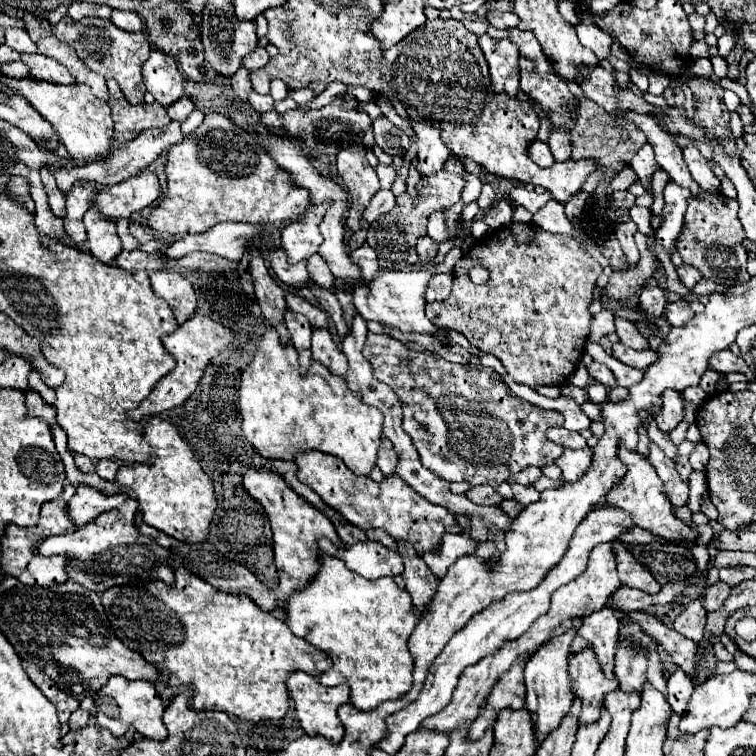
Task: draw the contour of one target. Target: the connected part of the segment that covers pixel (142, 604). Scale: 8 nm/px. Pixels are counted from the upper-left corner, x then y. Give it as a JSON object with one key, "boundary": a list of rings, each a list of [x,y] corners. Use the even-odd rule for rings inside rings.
{"boundary":[[[186,567],[176,569],[174,587],[168,587],[162,581],[152,581],[144,587],[118,585],[104,591],[102,605],[114,635],[128,649],[142,653],[148,663],[166,667],[170,671],[172,687],[188,685],[194,689],[192,707],[198,711],[226,711],[228,715],[254,723],[282,719],[290,709],[286,691],[288,675],[292,671],[304,671],[318,677],[332,667],[324,651],[296,637],[284,621],[276,619],[272,613],[264,613],[250,597],[216,591],[210,583],[196,577]]]}

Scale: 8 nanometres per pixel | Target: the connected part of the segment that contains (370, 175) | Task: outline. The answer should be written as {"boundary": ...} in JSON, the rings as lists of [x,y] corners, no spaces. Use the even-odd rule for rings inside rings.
{"boundary":[[[346,147],[338,153],[338,173],[344,179],[344,185],[350,193],[350,209],[346,223],[352,231],[358,231],[364,209],[368,207],[372,195],[380,189],[378,175],[374,167],[366,161],[364,147]]]}

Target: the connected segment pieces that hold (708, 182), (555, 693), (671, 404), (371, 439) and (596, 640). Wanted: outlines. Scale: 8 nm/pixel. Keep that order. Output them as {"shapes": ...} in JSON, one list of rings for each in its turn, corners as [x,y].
{"shapes":[[[[688,147],[684,149],[684,161],[694,177],[694,181],[708,193],[720,195],[720,179],[712,173],[708,161],[700,155],[700,151],[696,147]]],[[[570,629],[568,633],[554,637],[550,643],[540,647],[526,663],[524,679],[526,679],[526,709],[530,711],[532,723],[534,723],[534,739],[536,747],[542,745],[542,741],[560,725],[560,721],[568,715],[574,695],[570,695],[570,677],[568,677],[568,657],[570,657],[570,643],[574,639],[576,631]]],[[[666,391],[662,395],[662,413],[658,415],[656,423],[664,433],[670,433],[676,429],[676,425],[684,419],[684,403],[682,397],[676,395],[676,391]]],[[[268,329],[262,337],[254,361],[242,373],[240,385],[240,413],[242,413],[242,431],[252,443],[256,453],[264,459],[284,459],[294,461],[298,453],[322,451],[334,457],[340,457],[354,475],[370,475],[376,465],[378,447],[382,441],[382,411],[376,407],[364,405],[346,385],[344,379],[332,375],[318,361],[312,363],[310,373],[300,377],[298,373],[298,355],[292,345],[280,343],[280,337],[274,329]]],[[[610,609],[594,611],[584,619],[584,625],[578,629],[578,635],[582,635],[598,655],[598,663],[608,679],[616,679],[614,673],[614,655],[616,655],[616,641],[618,641],[618,619]]]]}

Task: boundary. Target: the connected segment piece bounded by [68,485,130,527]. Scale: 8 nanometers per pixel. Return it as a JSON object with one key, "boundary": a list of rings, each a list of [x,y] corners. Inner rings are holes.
{"boundary":[[[80,485],[76,495],[70,499],[68,513],[72,521],[78,527],[84,527],[86,523],[92,523],[98,515],[118,507],[130,499],[130,493],[120,493],[120,495],[102,495],[102,491],[90,487],[90,485]]]}

